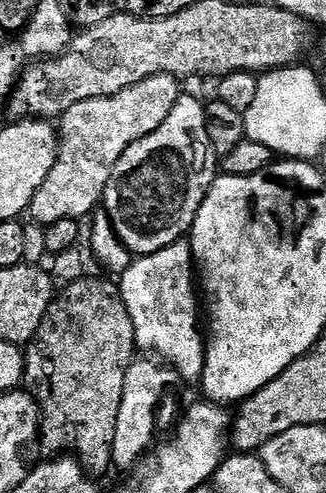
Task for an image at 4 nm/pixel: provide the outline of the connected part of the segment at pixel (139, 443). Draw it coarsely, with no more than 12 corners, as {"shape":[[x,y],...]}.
{"shape":[[153,359],[125,372],[112,468],[152,448],[157,409],[179,378]]}

